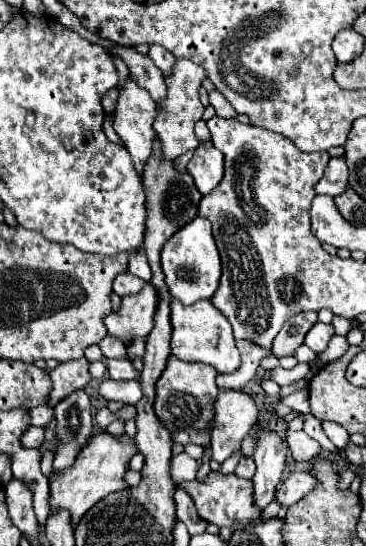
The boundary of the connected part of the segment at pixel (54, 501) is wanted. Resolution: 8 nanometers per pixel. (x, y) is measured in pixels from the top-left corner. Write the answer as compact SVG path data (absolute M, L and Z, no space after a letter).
M95 433L93 439L89 441L89 445L85 447L85 451L79 453L75 465L67 471L55 471L55 475L49 481L51 493L49 493L49 511L61 511L67 509L71 515L71 523L73 529L77 527L77 523L81 521L81 517L95 505L99 503L105 495L113 493L113 491L121 491L125 489L123 483L123 473L125 463L137 453L137 445L131 443L131 439L127 435L123 437L113 437L109 433Z

